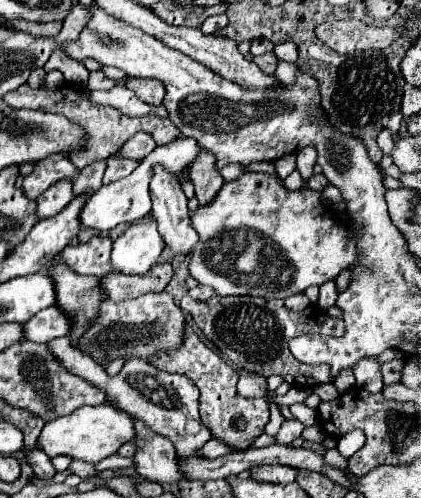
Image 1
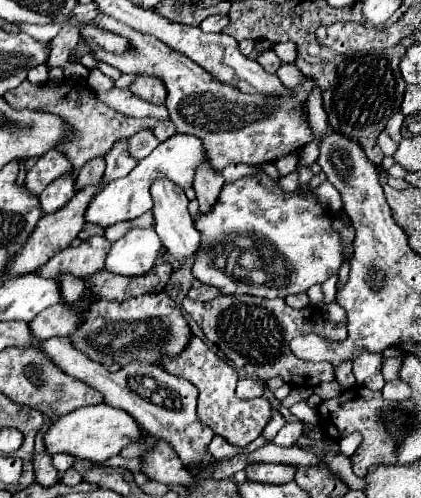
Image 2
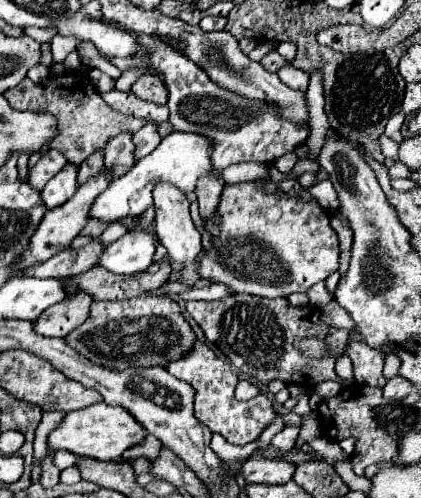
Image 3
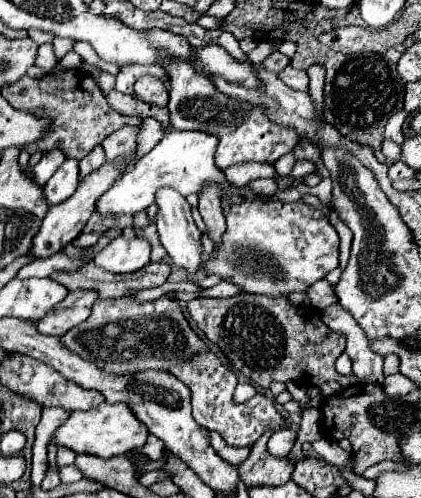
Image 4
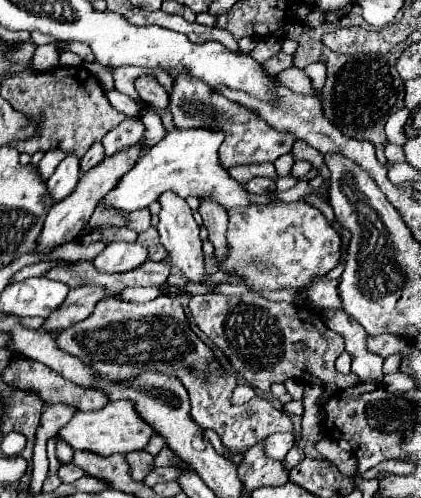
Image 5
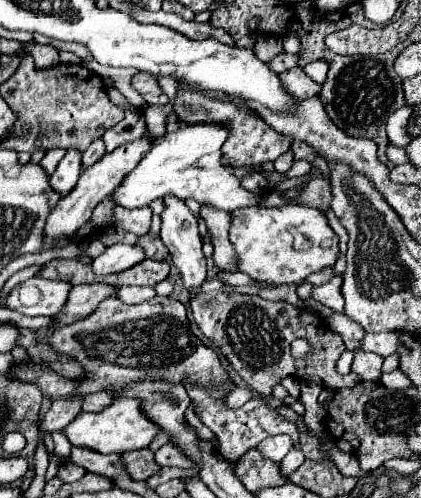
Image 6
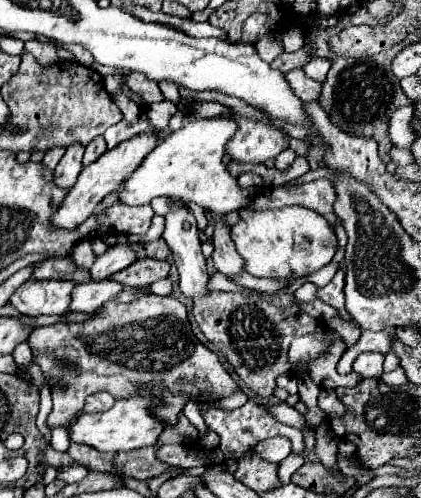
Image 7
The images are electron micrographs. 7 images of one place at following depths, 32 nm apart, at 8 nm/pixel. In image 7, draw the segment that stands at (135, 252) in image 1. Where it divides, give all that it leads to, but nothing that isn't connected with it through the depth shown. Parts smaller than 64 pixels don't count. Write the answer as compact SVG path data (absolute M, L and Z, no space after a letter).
M112 246L108 248L102 256L96 258L96 262L92 264L90 268L90 280L92 282L98 282L98 280L104 280L112 274L116 274L118 270L122 270L122 266L128 266L136 260L134 252L126 246Z

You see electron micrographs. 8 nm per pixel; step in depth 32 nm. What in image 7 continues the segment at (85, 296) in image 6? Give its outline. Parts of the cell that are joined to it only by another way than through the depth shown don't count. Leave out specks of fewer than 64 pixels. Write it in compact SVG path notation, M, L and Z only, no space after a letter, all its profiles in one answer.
M100 280L100 282L86 282L78 284L72 292L72 304L70 310L80 310L80 312L94 312L100 308L104 302L120 296L124 290L124 284L116 284L116 280Z

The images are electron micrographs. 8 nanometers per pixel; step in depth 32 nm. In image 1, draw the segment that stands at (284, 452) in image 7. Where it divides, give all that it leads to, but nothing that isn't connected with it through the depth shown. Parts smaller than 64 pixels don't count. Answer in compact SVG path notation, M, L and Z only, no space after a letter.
M286 420L280 428L280 432L276 434L276 444L282 444L282 446L288 446L292 444L296 438L300 438L304 430L304 424L298 422L298 420Z

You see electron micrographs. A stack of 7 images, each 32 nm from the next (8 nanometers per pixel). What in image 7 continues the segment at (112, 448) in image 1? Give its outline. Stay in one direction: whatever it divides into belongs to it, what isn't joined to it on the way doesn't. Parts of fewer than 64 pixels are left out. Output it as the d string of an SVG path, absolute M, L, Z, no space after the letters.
M134 396L134 398L116 400L116 404L102 414L84 412L70 428L70 438L78 444L88 444L100 452L122 452L122 450L138 450L138 448L156 444L162 430L164 430L164 424L160 424L160 420L152 416L152 400Z

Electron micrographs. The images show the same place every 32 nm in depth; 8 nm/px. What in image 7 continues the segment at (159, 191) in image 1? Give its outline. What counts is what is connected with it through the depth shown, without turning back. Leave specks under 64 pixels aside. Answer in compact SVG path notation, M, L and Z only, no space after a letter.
M174 204L174 210L170 214L164 216L166 218L166 230L164 230L164 240L166 244L170 246L172 254L174 254L174 262L176 262L176 268L178 268L178 288L180 292L184 294L186 300L198 300L198 298L204 298L210 290L208 290L208 272L206 272L206 258L202 256L200 252L200 240L198 240L198 226L196 226L196 218L190 214L188 208L182 208L182 206L176 206Z

